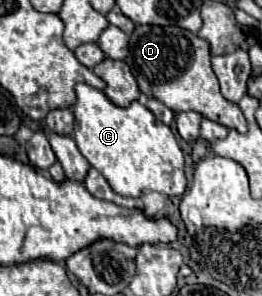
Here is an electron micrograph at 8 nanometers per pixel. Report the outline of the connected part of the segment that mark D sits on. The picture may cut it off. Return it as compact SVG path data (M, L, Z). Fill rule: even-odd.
M136 26L136 30L130 34L130 54L126 64L138 80L140 92L158 98L176 114L196 110L208 120L246 134L246 118L238 104L222 96L210 58L210 44L194 32L182 30L178 26Z

